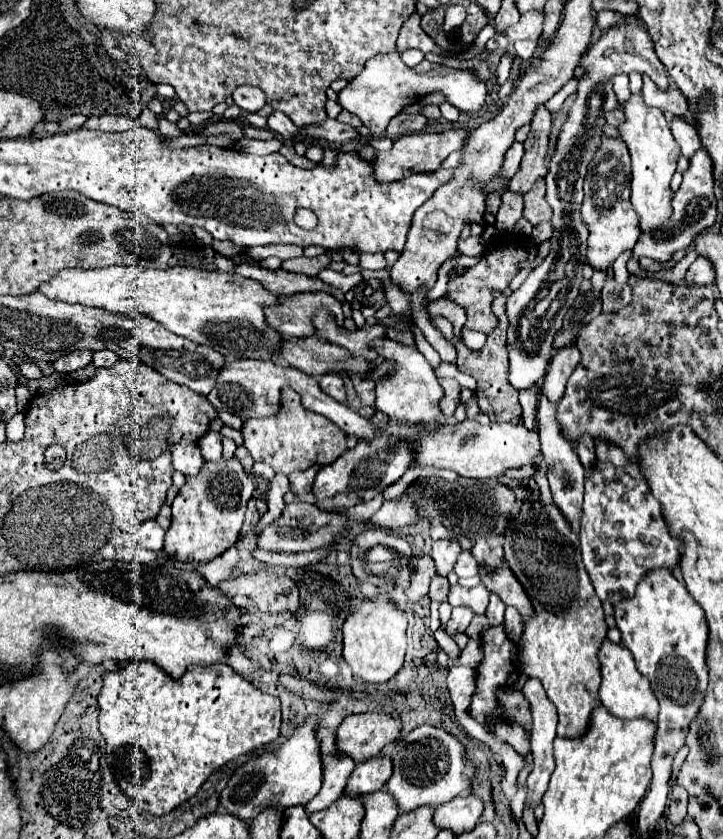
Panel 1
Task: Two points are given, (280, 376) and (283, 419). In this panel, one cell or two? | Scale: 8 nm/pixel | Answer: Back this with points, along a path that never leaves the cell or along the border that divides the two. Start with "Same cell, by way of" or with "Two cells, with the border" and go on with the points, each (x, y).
Two cells, with the border (243, 420), (272, 417), (275, 415), (280, 407), (282, 388), (287, 386), (300, 395), (305, 409), (319, 415), (324, 415), (348, 436)

